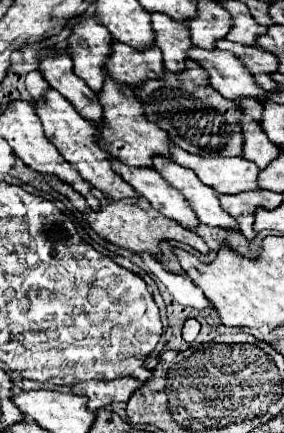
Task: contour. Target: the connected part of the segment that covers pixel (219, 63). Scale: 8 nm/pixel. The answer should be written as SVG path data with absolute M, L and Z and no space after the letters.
M191 47L189 57L195 59L209 75L209 83L227 99L255 97L263 99L263 89L255 83L251 73L241 65L241 61L231 51L221 49L201 49Z

